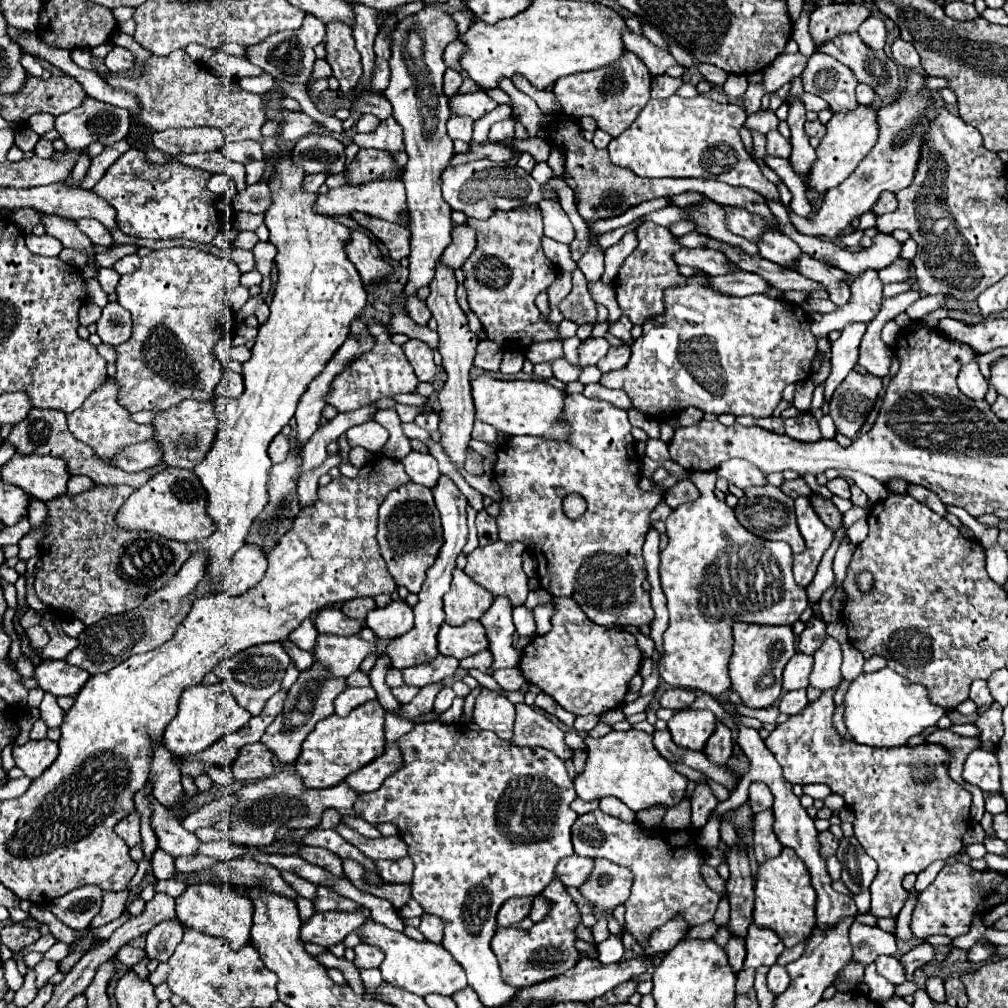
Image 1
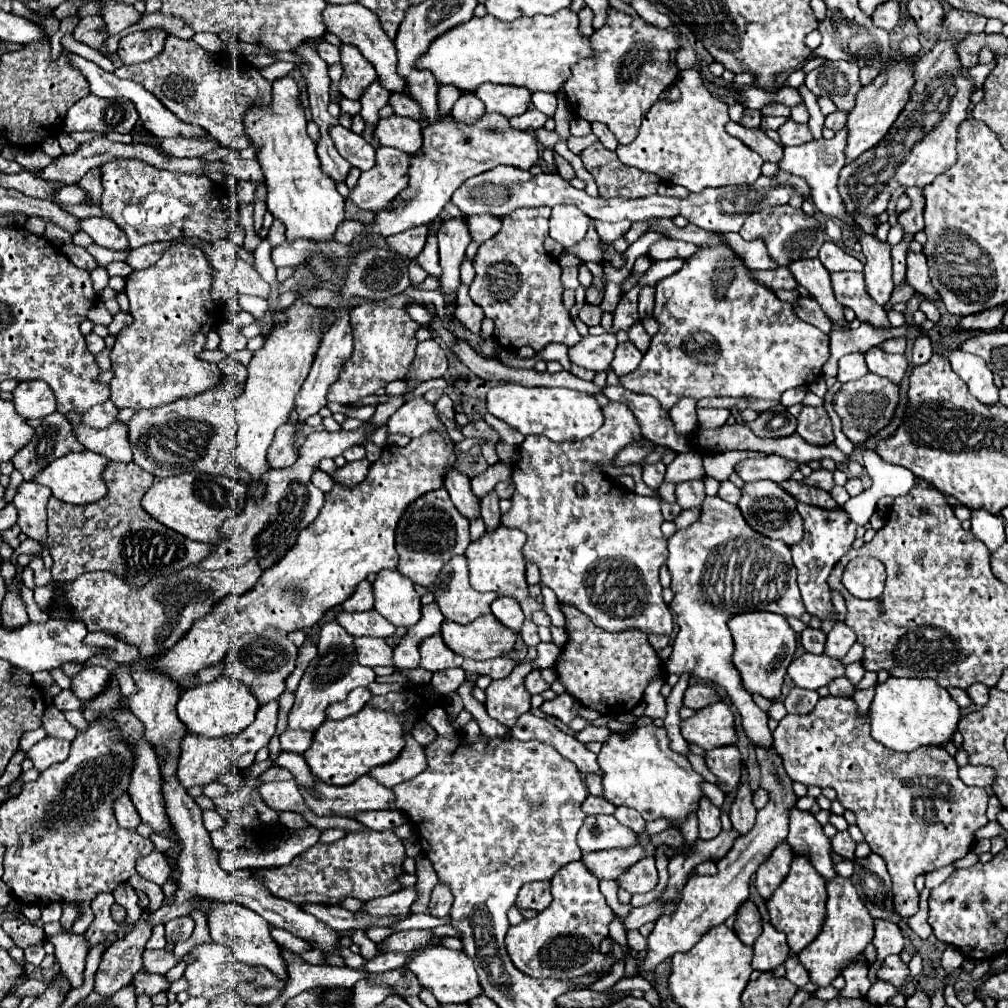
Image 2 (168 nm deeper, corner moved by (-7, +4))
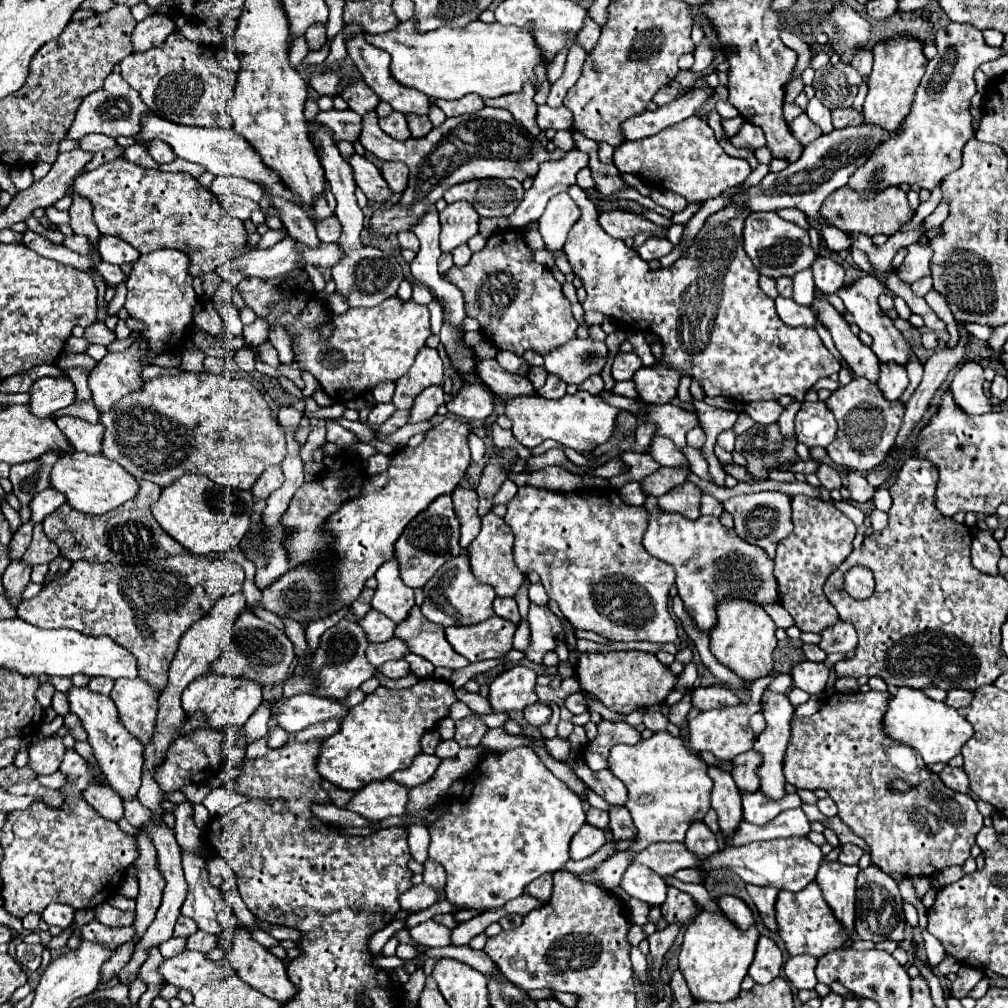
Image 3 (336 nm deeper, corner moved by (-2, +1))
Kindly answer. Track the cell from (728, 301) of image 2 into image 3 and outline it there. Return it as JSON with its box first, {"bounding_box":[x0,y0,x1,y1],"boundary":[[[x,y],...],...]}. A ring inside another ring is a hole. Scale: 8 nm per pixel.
{"bounding_box":[565,185,841,405],"boundary":[[[579,185],[569,187],[571,199],[581,207],[581,219],[571,227],[565,241],[565,253],[573,267],[573,273],[583,281],[587,299],[583,303],[585,311],[601,311],[617,321],[625,321],[625,315],[639,325],[647,325],[649,331],[659,335],[663,345],[663,361],[653,367],[641,367],[633,381],[639,391],[639,399],[653,405],[669,403],[675,397],[681,375],[689,375],[693,381],[701,383],[705,395],[715,397],[723,395],[735,401],[777,401],[781,395],[791,395],[795,401],[803,403],[805,393],[821,377],[831,377],[839,373],[841,363],[829,353],[821,337],[813,327],[789,327],[785,325],[777,311],[775,301],[759,289],[759,271],[753,267],[751,259],[745,255],[741,235],[745,225],[745,211],[737,215],[737,207],[725,207],[705,221],[701,231],[695,235],[693,243],[687,247],[687,253],[677,259],[671,267],[651,269],[631,247],[621,239],[611,239],[597,223],[597,207],[585,195]]]}

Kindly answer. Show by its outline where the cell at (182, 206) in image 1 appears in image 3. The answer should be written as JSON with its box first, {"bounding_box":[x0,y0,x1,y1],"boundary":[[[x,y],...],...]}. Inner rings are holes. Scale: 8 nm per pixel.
{"bounding_box":[71,157,247,277],"boundary":[[[119,157],[83,173],[75,181],[71,195],[89,199],[101,235],[119,237],[139,253],[179,249],[189,255],[189,275],[193,277],[229,263],[233,253],[247,243],[243,221],[227,213],[217,197],[189,173],[163,173]]]}

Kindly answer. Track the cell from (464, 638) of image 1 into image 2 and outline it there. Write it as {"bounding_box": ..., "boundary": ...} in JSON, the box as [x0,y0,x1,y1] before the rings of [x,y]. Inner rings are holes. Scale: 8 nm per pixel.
{"bounding_box":[442,614,516,660],"boundary":[[[492,614],[480,616],[468,626],[444,620],[442,638],[452,652],[472,660],[490,660],[504,656],[514,648],[516,642],[516,634],[504,628]]]}

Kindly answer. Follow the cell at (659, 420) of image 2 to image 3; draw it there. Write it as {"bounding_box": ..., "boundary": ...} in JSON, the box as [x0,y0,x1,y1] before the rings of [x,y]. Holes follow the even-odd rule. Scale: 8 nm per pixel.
{"bounding_box":[641,403,699,449],"boundary":[[[671,403],[667,405],[647,405],[647,413],[641,417],[645,423],[657,423],[655,435],[669,437],[679,449],[685,447],[685,435],[689,429],[699,427],[699,419],[693,411],[685,411]]]}

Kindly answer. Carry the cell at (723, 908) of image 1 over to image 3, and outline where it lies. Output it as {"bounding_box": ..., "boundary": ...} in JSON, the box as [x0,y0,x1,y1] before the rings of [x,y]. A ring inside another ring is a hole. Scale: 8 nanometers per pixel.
{"bounding_box":[679,911,759,1003],"boundary":[[[701,911],[685,931],[685,939],[679,953],[679,969],[683,971],[691,995],[697,1001],[723,1003],[731,1001],[741,991],[741,981],[755,957],[759,933],[755,927],[741,931],[735,923],[729,923],[725,915],[717,911]]]}

